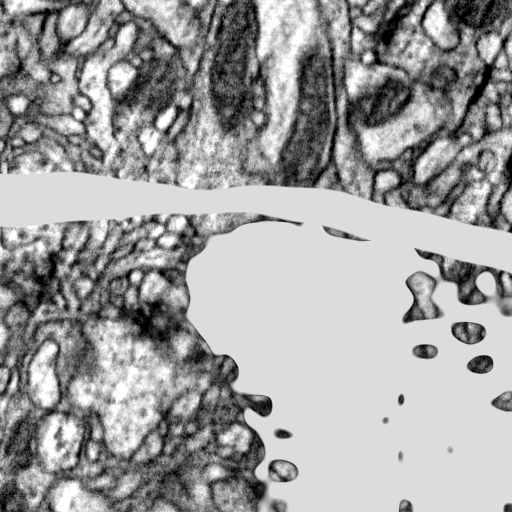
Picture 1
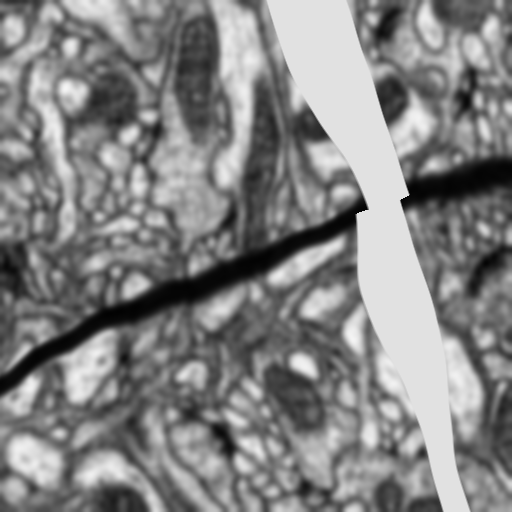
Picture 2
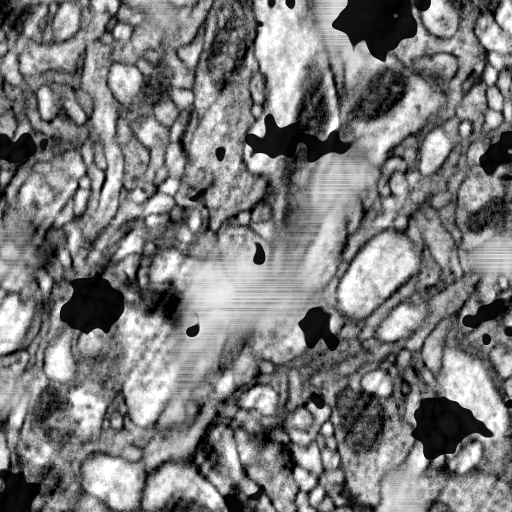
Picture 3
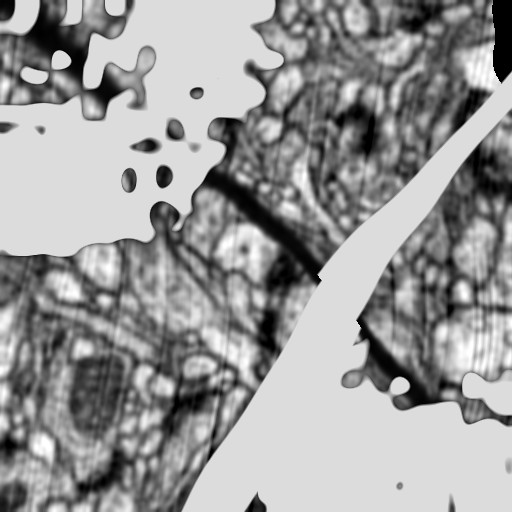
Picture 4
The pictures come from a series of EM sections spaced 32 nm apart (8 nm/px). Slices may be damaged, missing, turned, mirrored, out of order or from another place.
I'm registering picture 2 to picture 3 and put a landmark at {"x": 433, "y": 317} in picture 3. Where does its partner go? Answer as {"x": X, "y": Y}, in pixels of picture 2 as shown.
{"x": 350, "y": 300}

